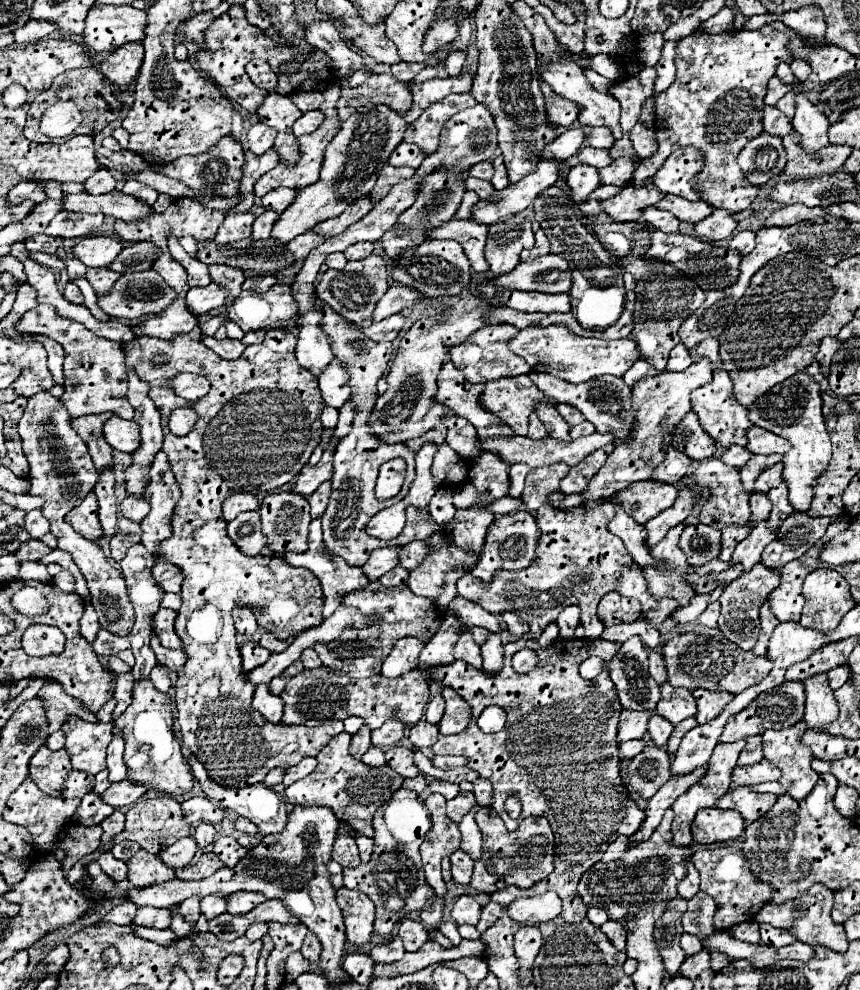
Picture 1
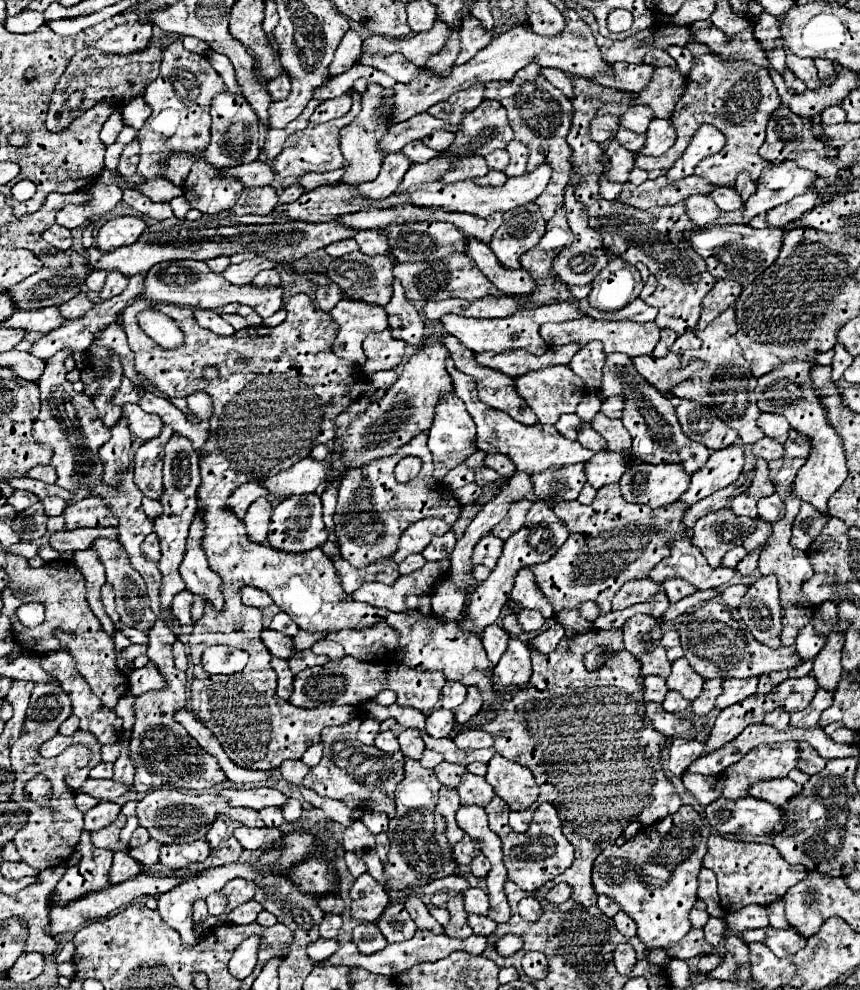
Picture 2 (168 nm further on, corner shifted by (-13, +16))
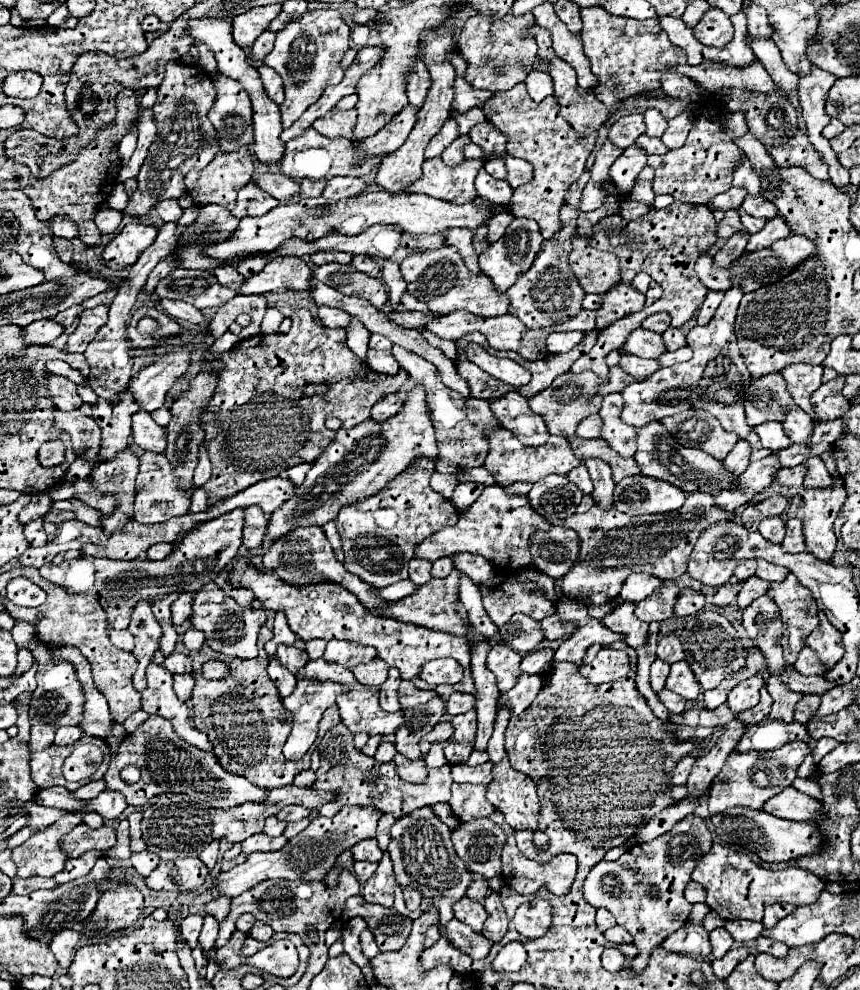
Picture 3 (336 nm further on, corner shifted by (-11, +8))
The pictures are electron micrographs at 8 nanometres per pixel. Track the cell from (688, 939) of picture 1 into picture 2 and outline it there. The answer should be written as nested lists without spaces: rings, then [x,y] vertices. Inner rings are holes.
[[[709,918],[709,922],[705,924],[705,940],[711,944],[711,946],[719,946],[723,936],[725,936],[725,930],[727,930],[727,924],[725,920],[719,920],[719,918]]]

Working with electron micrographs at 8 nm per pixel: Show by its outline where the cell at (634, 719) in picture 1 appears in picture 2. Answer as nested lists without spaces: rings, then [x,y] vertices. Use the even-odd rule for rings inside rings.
[[[645,676],[645,702],[663,702],[663,696],[667,694],[665,678],[661,676]]]

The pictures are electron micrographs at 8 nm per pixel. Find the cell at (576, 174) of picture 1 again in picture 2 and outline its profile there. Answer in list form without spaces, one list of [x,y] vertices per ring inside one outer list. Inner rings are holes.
[[[611,140],[609,148],[607,148],[607,156],[611,158],[611,164],[609,164],[609,170],[607,170],[607,178],[613,180],[613,182],[627,182],[633,166],[635,166],[633,152],[623,148],[619,142]]]

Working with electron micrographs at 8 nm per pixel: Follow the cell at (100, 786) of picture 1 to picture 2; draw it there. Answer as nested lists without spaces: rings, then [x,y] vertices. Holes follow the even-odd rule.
[[[101,762],[101,764],[97,764],[97,766],[89,772],[89,776],[91,776],[91,778],[111,778],[111,776],[113,776],[113,764]]]

